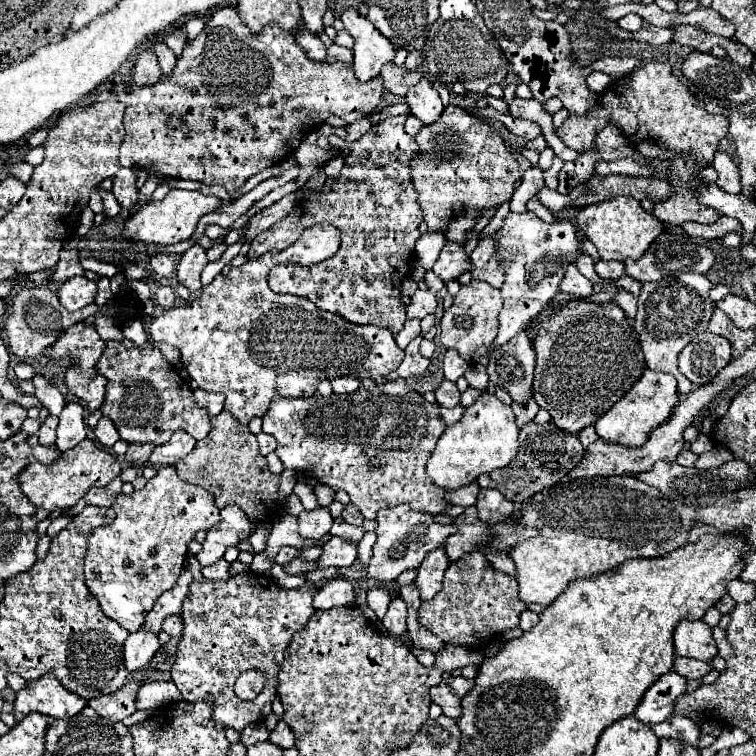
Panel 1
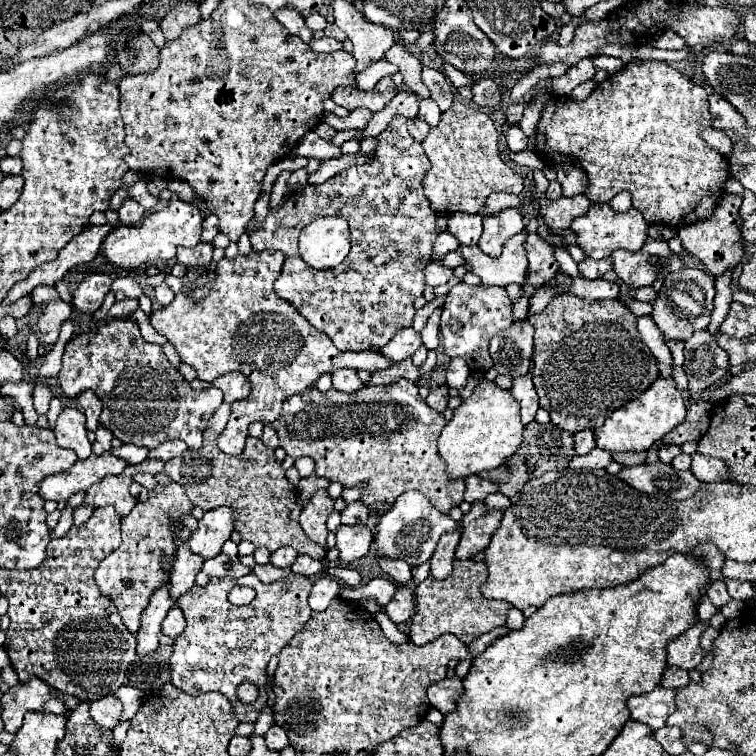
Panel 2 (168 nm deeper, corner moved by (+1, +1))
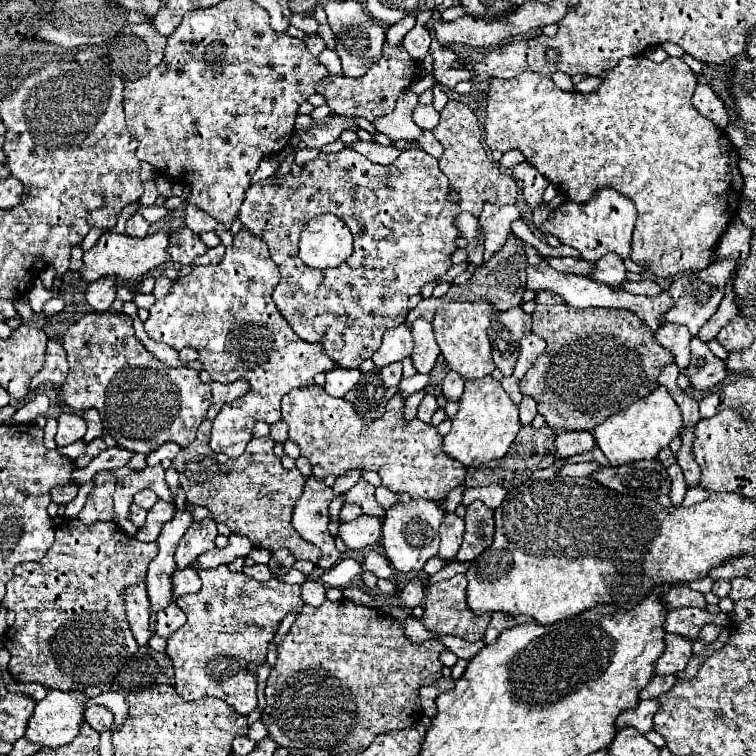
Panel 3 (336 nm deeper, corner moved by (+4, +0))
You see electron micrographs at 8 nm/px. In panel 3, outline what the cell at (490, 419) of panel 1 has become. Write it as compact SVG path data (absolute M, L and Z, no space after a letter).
M490 375L484 379L470 379L464 385L464 395L460 397L460 409L452 419L450 433L442 441L442 449L452 459L460 461L464 467L472 467L472 463L480 465L504 457L518 431L520 431L518 407L502 389L500 381L492 379Z

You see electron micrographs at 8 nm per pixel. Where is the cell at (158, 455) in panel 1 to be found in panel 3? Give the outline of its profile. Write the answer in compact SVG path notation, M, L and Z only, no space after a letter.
M166 443L166 445L160 445L156 451L152 451L148 455L148 465L162 465L164 469L168 469L172 465L172 459L176 457L176 453L180 451L178 445L174 443Z

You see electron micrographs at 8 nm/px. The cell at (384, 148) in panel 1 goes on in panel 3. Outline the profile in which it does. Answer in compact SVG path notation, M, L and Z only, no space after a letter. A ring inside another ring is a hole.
M342 149L332 155L320 153L314 161L304 165L300 177L288 175L282 185L272 185L272 177L250 185L246 191L250 201L242 203L238 217L242 227L268 243L270 257L280 267L282 279L272 297L294 333L304 341L324 345L326 353L340 367L358 369L362 361L372 359L378 351L384 331L406 321L408 299L452 265L450 255L456 249L454 239L458 237L454 217L460 209L446 203L448 191L450 183L438 169L438 161L422 149L404 149L390 165L376 165L352 149ZM322 213L334 213L350 227L354 237L354 253L350 259L326 271L310 269L298 259L300 231L312 217Z

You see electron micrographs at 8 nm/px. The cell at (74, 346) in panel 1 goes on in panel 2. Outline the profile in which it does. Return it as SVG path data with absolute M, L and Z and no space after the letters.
M83 392L77 402L81 404L85 416L87 416L87 430L97 430L99 428L99 414L101 414L101 402L97 400L97 396L93 396L91 392Z

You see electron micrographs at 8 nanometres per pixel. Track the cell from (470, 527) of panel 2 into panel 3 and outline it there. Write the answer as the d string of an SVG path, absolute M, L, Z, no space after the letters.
M474 501L464 517L464 543L456 555L458 561L474 561L490 543L494 535L494 511L482 501Z

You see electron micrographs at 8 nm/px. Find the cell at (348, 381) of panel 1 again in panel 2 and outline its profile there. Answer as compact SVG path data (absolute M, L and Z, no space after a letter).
M337 370L333 372L333 388L339 390L339 392L357 392L361 388L361 380L357 376L355 370Z

